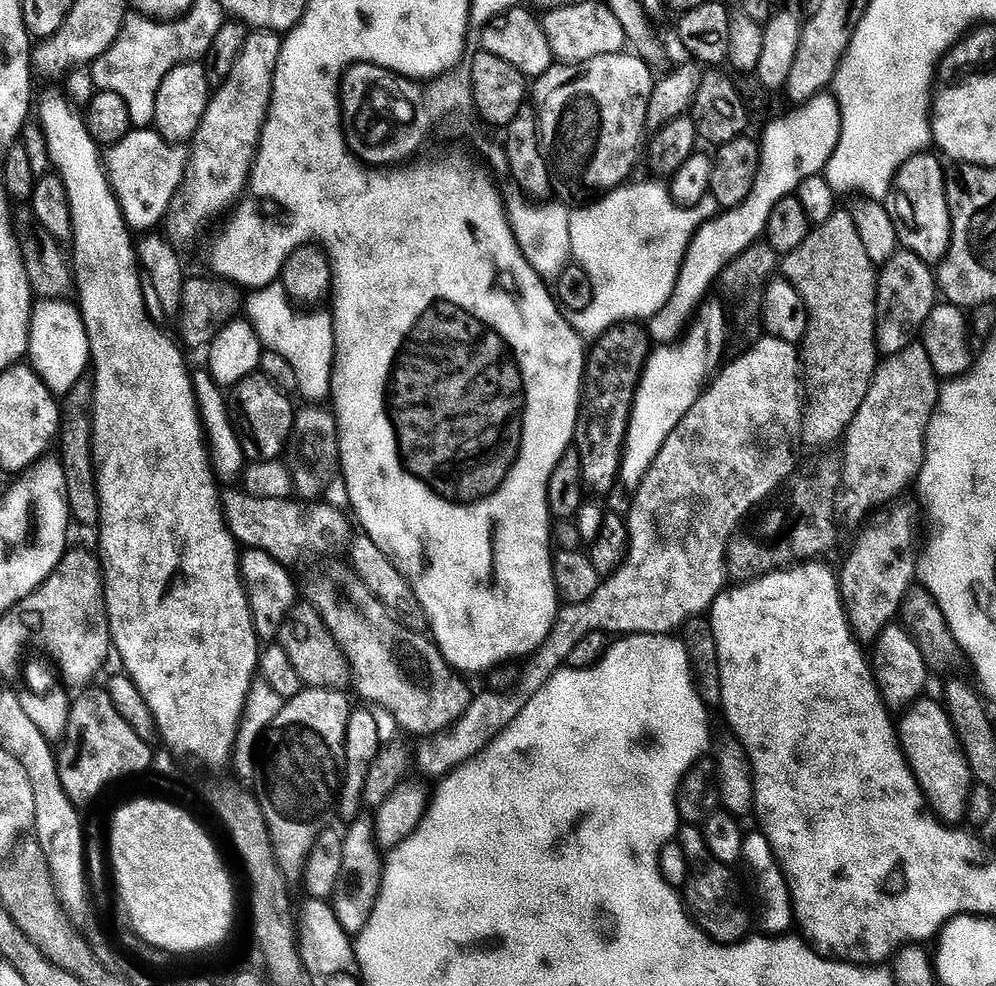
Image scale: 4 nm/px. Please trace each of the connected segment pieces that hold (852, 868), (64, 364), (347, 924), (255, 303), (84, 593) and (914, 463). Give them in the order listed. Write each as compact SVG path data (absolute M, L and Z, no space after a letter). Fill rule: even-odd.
M800 562L796 566L773 570L759 579L737 583L737 588L729 587L712 603L710 617L712 640L716 643L716 664L720 667L720 704L724 707L729 726L733 728L729 729L748 754L754 819L760 823L757 824L759 831L770 842L772 853L784 871L784 881L792 891L792 914L798 928L804 931L803 939L825 957L855 962L861 966L880 966L900 945L927 942L932 935L933 939L949 920L958 916L980 916L976 911L976 867L968 868L968 864L964 864L967 858L962 856L961 841L956 841L957 829L945 824L926 807L924 792L900 748L893 713L884 703L869 657L864 657L865 649L848 622L837 573L831 572L824 562Z
M39 299L32 310L28 356L34 371L56 396L71 392L74 385L85 377L91 363L88 331L85 329L83 313L75 303L70 303L72 302L67 299Z
M358 820L346 828L344 832L344 845L342 846L342 870L340 880L333 889L330 903L342 930L348 937L359 936L370 922L374 914L374 906L380 897L380 887L384 881L384 866L386 860L376 847L376 829L373 821Z
M282 282L270 284L247 295L244 312L259 336L261 347L282 354L297 371L297 393L314 404L331 395L332 370L335 368L335 317L326 312L298 312Z
M71 549L43 587L26 602L29 613L40 615L44 640L55 660L53 663L63 685L69 689L89 685L93 681L92 676L103 668L108 656L111 657L111 632L105 594L106 574L101 559L86 550Z
M917 342L902 350L896 356L889 356L877 367L876 377L872 379L870 390L858 410L858 414L848 425L842 447L848 454L848 473L846 473L847 509L843 514L859 517L861 512L875 504L884 504L887 500L895 501L899 492L908 488L908 483L915 481L924 465L924 445L928 442L928 427L932 413L940 402L941 381L926 354L923 343Z

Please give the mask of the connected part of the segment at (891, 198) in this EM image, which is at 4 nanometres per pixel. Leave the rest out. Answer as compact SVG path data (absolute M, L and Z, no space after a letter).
M928 150L919 152L898 169L892 179L886 207L894 222L899 247L918 254L918 258L922 258L929 266L936 266L948 252L952 237L952 219L948 205L946 171L940 165L941 157L931 156L930 153Z

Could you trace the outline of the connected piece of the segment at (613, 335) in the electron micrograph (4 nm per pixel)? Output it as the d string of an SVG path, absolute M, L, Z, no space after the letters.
M636 322L618 324L591 345L586 356L584 387L580 398L580 417L576 423L574 451L580 456L584 482L589 489L608 492L618 480L628 417L640 373L650 355L649 333Z

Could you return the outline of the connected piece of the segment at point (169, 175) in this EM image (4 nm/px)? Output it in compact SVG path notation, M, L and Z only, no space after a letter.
M155 130L130 131L122 142L107 149L108 181L129 229L140 234L155 229L152 227L171 210L172 203L181 195L185 177L189 175L189 163L190 152L183 143L170 141Z

